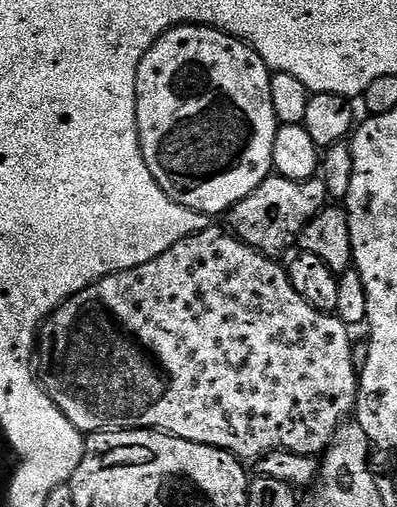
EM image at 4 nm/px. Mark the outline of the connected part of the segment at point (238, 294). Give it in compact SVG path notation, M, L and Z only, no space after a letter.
M211 225L206 231L181 239L167 253L155 257L138 267L117 271L92 283L77 295L61 304L44 323L39 332L39 378L42 387L64 413L67 421L82 433L95 431L124 431L126 429L148 429L164 431L183 441L230 451L242 461L256 461L268 451L290 451L300 455L320 456L342 423L354 414L357 406L359 386L359 363L353 360L353 339L349 336L350 324L337 318L336 314L315 309L291 285L291 277L284 266L264 251L256 251L232 230L220 231Z

